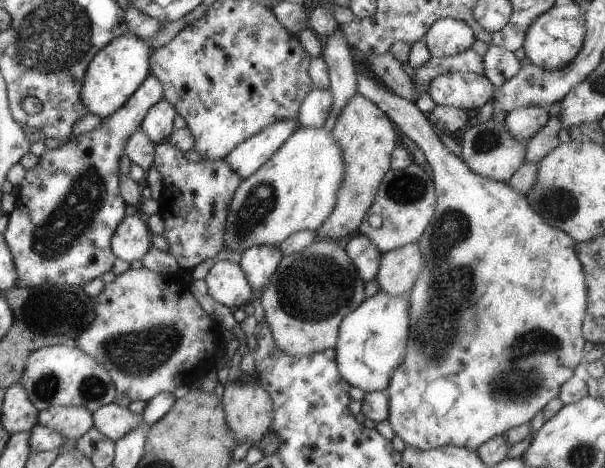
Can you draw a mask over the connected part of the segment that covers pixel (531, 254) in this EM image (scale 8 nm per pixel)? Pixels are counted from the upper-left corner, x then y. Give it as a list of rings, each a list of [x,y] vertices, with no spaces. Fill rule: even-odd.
[[[367,66],[364,70],[358,70],[356,87],[361,96],[376,104],[400,132],[412,139],[424,151],[428,160],[427,169],[433,178],[437,197],[436,211],[428,228],[418,240],[425,264],[409,294],[409,343],[405,360],[396,368],[386,391],[390,400],[387,420],[390,421],[392,429],[406,446],[417,450],[428,451],[443,445],[477,449],[494,436],[505,434],[507,430],[516,426],[530,423],[538,412],[542,411],[552,399],[559,396],[563,383],[573,376],[574,368],[580,365],[580,361],[586,353],[584,352],[586,341],[583,338],[582,326],[588,307],[587,285],[582,264],[576,255],[576,242],[560,228],[545,222],[531,206],[527,194],[513,190],[507,182],[494,181],[469,170],[461,157],[458,158],[444,146],[428,116],[420,112],[417,104],[393,94],[376,74],[370,72],[370,68]]]

